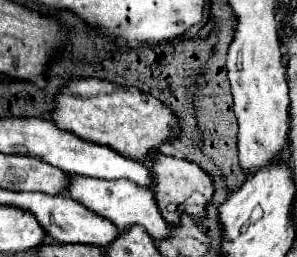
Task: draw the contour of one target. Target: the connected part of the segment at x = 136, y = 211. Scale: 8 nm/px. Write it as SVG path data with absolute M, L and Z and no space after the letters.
M75 177L75 185L71 185L73 199L87 205L89 209L95 209L95 213L103 213L109 221L115 221L119 229L131 229L133 225L143 225L147 233L155 239L167 239L171 233L171 225L161 217L159 207L155 203L155 195L151 189L139 189L137 185L131 185L131 181L103 181L93 177Z

